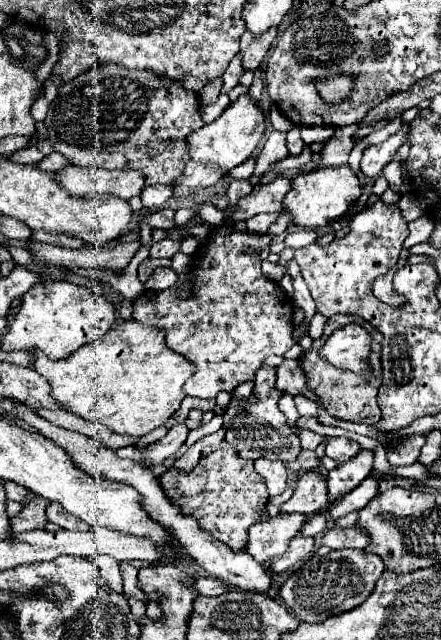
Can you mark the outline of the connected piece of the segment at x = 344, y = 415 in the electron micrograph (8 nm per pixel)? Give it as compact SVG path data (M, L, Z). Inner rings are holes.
M373 334L373 346L371 346L371 366L375 370L375 374L371 374L371 378L359 378L357 374L347 374L343 370L335 370L335 366L327 366L327 362L323 362L319 358L319 346L323 344L321 338L313 340L313 346L309 352L303 354L301 358L301 368L305 372L307 378L307 388L311 392L315 392L321 398L321 404L325 406L325 410L329 412L329 416L333 418L341 418L341 420L351 420L351 422L361 422L361 424L375 425L381 418L381 411L377 403L377 391L382 383L382 372L379 371L379 352L381 352L381 340L383 336Z

